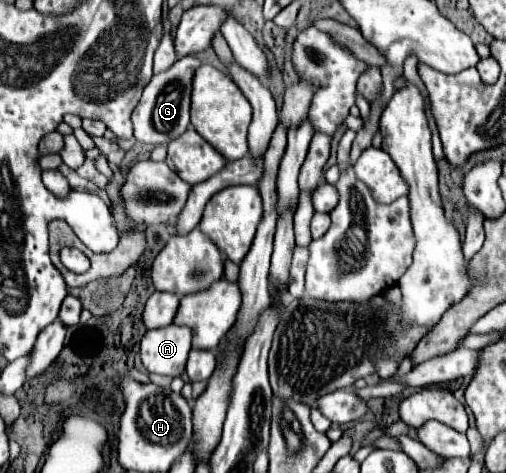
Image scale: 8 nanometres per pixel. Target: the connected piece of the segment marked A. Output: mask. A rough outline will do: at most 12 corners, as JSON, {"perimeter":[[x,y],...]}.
{"perimeter":[[180,325],[150,329],[140,357],[150,373],[178,377],[192,349]]}

